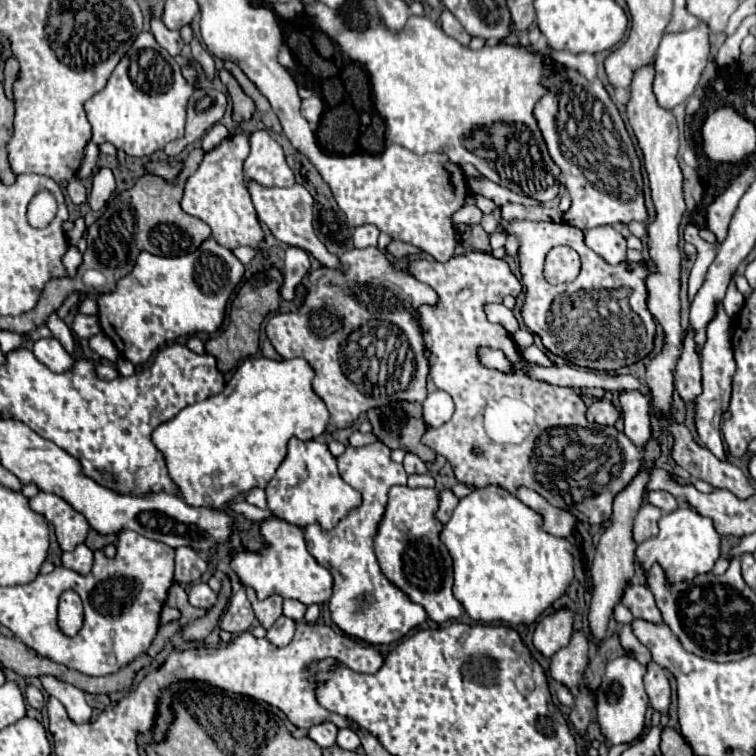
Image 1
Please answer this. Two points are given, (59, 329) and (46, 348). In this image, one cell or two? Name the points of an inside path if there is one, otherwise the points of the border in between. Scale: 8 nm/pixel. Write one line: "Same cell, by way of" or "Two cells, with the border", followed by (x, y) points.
Two cells, with the border (52, 336), (58, 339), (58, 341), (60, 341), (62, 347), (64, 347), (64, 349), (66, 349), (66, 351), (69, 354), (74, 355)

